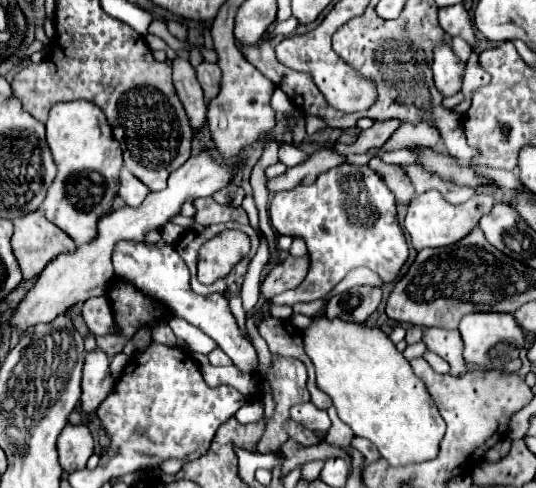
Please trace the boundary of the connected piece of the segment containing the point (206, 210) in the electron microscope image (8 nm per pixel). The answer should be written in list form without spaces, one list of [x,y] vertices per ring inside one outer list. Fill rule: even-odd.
[[[212,197],[200,198],[193,202],[196,206],[196,216],[194,220],[202,226],[210,226],[210,224],[222,224],[222,222],[242,222],[248,224],[248,216],[242,208],[228,208],[228,206],[220,206],[216,204]]]

